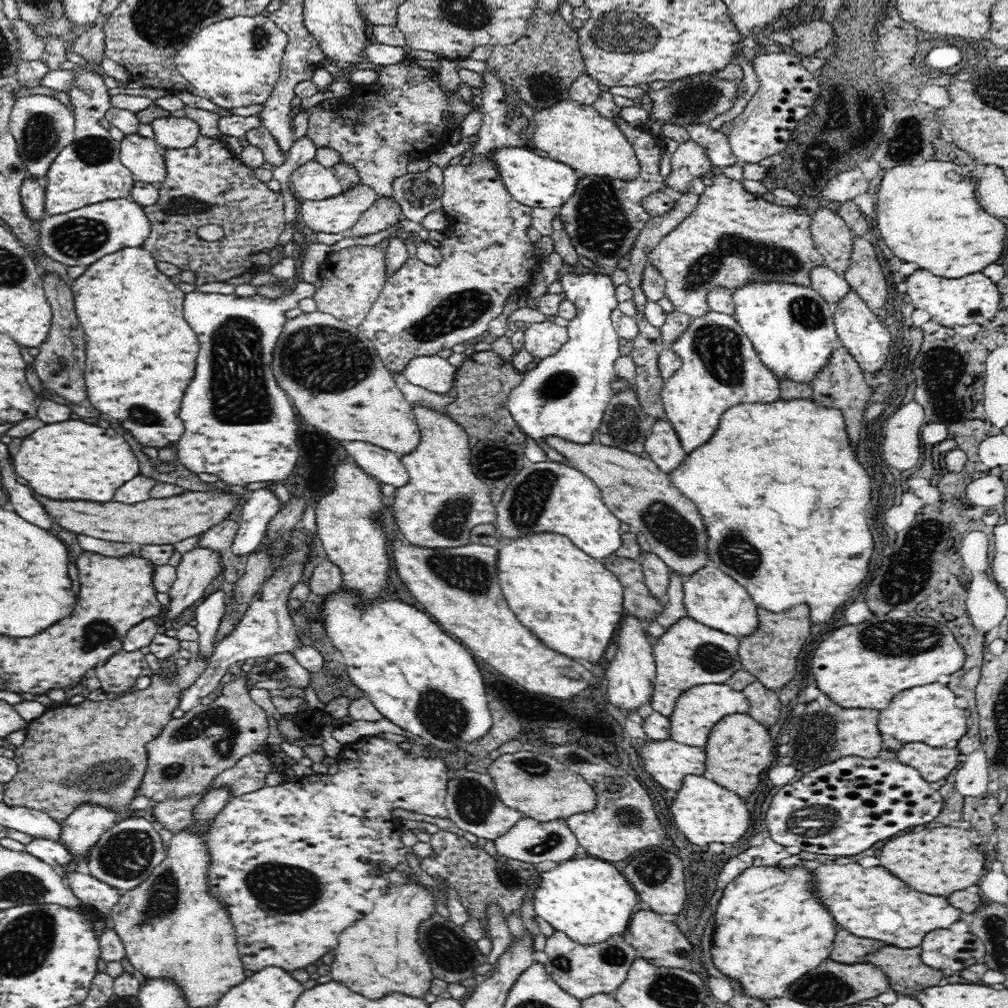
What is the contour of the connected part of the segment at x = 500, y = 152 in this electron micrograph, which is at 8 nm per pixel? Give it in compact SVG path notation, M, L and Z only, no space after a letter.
M525 145L518 147L502 147L489 154L501 181L514 200L526 206L536 208L561 207L576 190L577 180L574 169L560 161L536 155L535 150Z

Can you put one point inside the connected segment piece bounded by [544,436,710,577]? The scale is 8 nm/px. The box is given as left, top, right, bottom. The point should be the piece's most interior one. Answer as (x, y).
(633, 488)

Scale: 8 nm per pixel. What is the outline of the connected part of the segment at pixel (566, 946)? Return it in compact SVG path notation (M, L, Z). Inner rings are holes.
M554 931L546 940L546 948L538 950L536 958L542 960L546 971L560 988L577 999L585 999L593 994L612 993L625 981L631 964L637 956L636 950L626 944L623 935L614 935L606 942L583 946L571 940L566 933Z

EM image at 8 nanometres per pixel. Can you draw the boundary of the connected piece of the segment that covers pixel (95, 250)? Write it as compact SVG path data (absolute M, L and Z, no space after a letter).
M129 197L104 200L70 212L46 216L38 225L37 243L44 254L68 266L87 267L121 248L141 247L152 228L144 207Z

